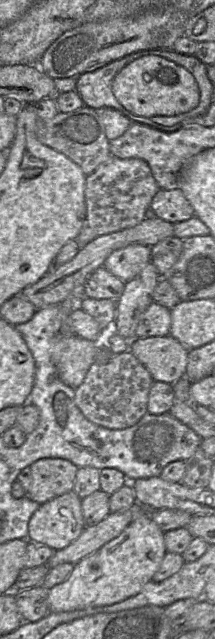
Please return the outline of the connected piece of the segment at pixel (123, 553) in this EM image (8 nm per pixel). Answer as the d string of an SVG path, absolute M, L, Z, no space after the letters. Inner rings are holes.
M148 510L137 511L137 517L119 536L76 563L71 575L49 590L50 612L69 612L111 605L139 593L157 572L167 552L164 534Z

